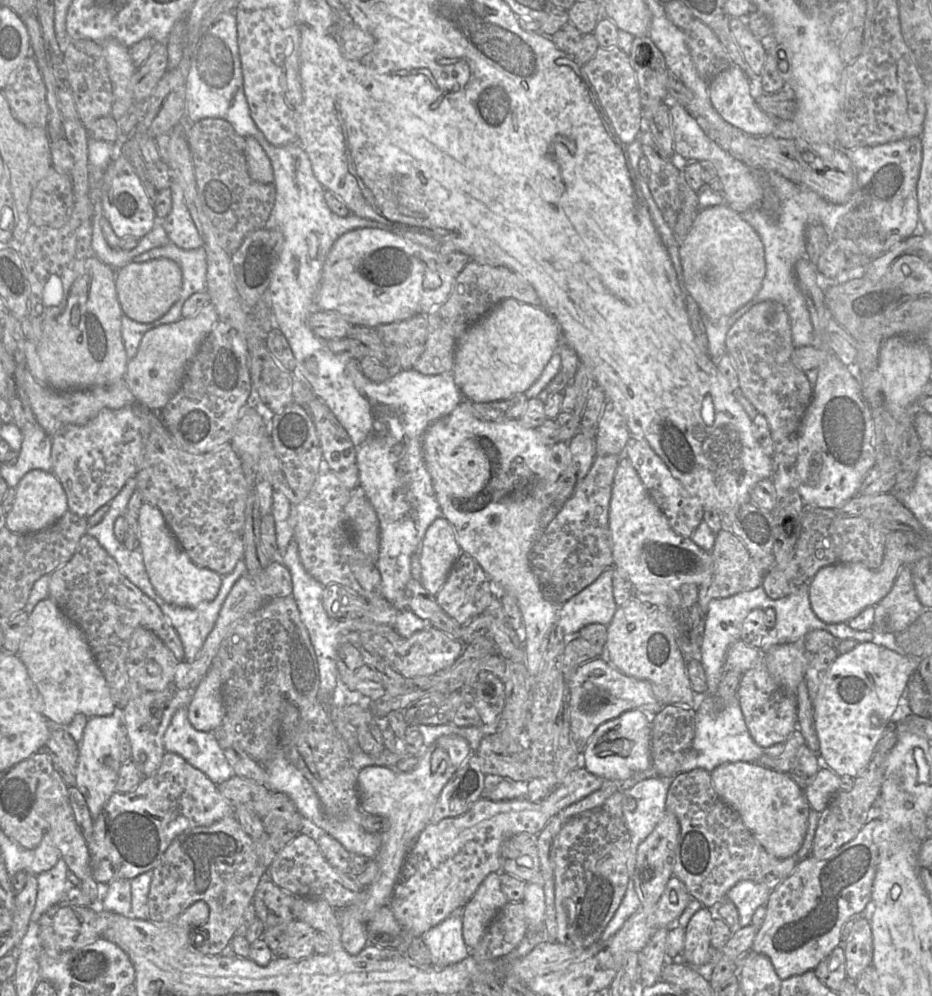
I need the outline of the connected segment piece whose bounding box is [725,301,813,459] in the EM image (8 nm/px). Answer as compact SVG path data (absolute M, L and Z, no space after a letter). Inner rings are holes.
M776 301L754 305L730 327L725 346L737 371L743 395L767 419L775 452L796 459L799 429L811 402L813 387L806 374L792 362L794 347L786 308Z

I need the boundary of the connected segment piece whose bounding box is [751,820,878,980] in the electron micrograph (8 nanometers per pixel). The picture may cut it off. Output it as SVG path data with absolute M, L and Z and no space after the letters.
M878 820L866 822L866 824L862 827L857 836L852 841L843 845L828 858L816 859L808 856L798 861L794 871L779 886L770 892L768 900L765 904L765 918L757 931L751 947L751 951L764 954L769 957L777 975L781 980L785 980L791 976L801 975L807 971L813 971L817 965L833 951L834 948L840 945L841 930L843 925L849 920L855 920L860 916L864 916L864 914L870 910L872 887L878 867L878 848L873 840L873 831L877 825Z

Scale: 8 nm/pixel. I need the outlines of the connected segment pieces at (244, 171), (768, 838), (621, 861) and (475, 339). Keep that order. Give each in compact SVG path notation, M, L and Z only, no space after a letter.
M222 118L199 120L192 124L188 141L191 149L198 196L203 211L210 220L221 246L232 255L249 233L265 228L275 202L275 187L273 184L256 182L250 177L245 155L245 138L240 136L228 121Z
M725 763L711 773L713 787L719 798L741 817L744 825L766 850L778 859L796 856L808 827L810 806L804 790L791 779L789 773L779 773L760 763Z
M601 808L583 812L563 824L554 843L556 942L587 948L600 940L627 888L630 845L623 817L613 817Z
M507 298L474 322L457 342L452 369L463 399L472 402L506 400L524 393L542 374L562 343L556 320L541 306Z

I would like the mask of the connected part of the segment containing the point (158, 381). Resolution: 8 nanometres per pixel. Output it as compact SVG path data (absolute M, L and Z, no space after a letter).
M207 303L195 315L160 325L147 331L137 354L128 361L124 379L137 402L152 411L160 411L179 390L188 365L201 343L219 321L215 306Z

